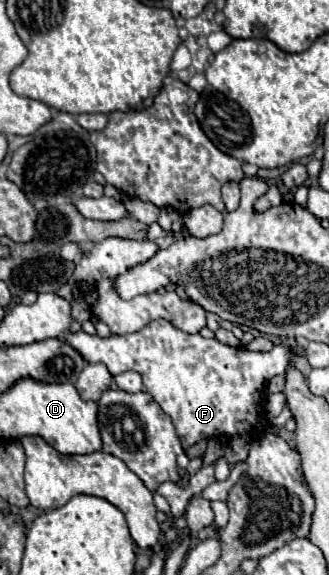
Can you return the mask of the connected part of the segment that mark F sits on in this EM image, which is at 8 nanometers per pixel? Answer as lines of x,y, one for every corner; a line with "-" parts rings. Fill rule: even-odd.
165,319
151,321
131,335
89,335
85,331
65,331
65,343
75,347
87,363
103,363
111,375
135,371
143,377
147,391
159,407
171,417
183,449
209,437
257,435
265,431
265,423
257,423
263,415
263,389
275,375
285,375
295,355
305,357
301,345
277,343
271,353
251,353
241,347
229,347
217,339
205,339
179,331

